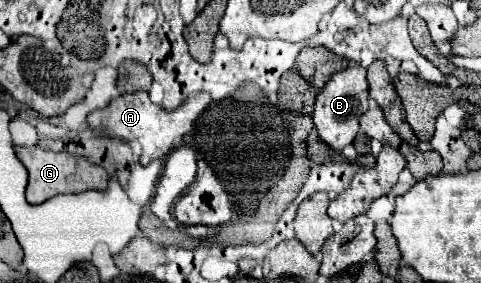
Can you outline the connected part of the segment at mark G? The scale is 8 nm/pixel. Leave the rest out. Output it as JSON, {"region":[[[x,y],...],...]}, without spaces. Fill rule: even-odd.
{"region":[[[16,146],[16,156],[18,160],[26,166],[28,170],[28,188],[26,188],[26,198],[30,204],[40,204],[56,194],[80,194],[86,190],[104,190],[108,180],[106,180],[106,170],[92,164],[88,158],[76,158],[66,152],[52,152],[52,150],[42,150],[38,146]]]}

